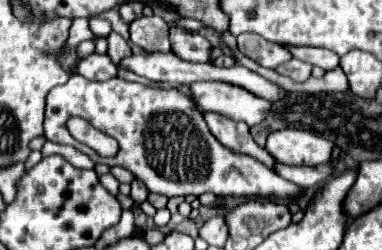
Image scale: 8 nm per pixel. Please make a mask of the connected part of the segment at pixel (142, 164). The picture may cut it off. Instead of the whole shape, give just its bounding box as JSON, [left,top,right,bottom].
[44,74,302,200]

